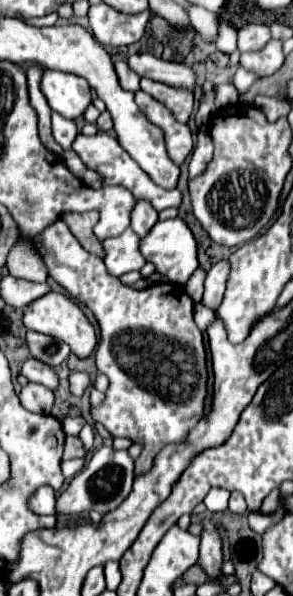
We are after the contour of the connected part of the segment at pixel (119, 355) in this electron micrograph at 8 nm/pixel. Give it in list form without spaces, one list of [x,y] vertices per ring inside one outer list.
[[[57,219],[33,241],[35,251],[43,257],[49,275],[65,287],[77,301],[85,303],[101,327],[101,341],[95,351],[99,373],[109,377],[109,389],[99,409],[93,409],[93,419],[103,423],[113,437],[129,437],[133,443],[143,445],[141,455],[135,459],[135,475],[143,475],[151,469],[157,453],[175,443],[183,443],[189,431],[205,417],[207,401],[207,353],[203,345],[203,333],[193,321],[193,299],[181,285],[151,285],[145,289],[133,289],[121,285],[119,279],[107,275],[101,257],[85,251],[81,243],[71,235],[69,227]]]

